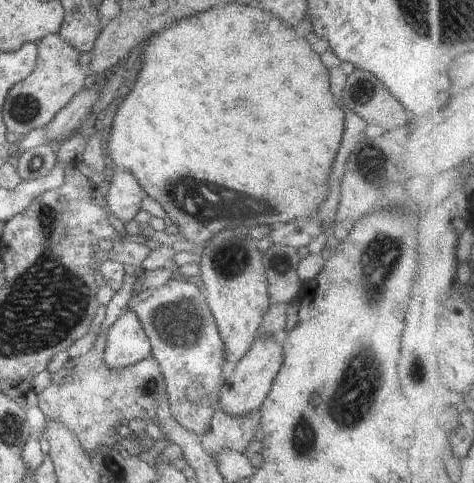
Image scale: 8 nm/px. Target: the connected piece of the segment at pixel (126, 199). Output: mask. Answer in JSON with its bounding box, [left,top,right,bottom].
[106,168,146,224]

